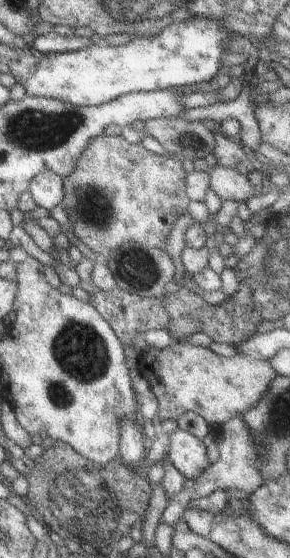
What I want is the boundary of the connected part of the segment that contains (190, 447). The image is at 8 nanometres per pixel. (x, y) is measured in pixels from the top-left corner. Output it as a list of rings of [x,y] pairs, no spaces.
[[[180,428],[170,431],[167,458],[185,478],[195,479],[209,466],[202,440]]]

